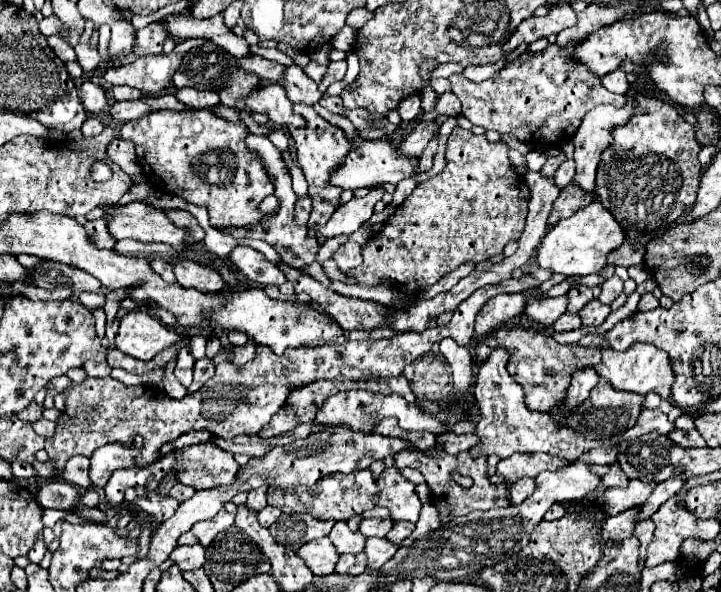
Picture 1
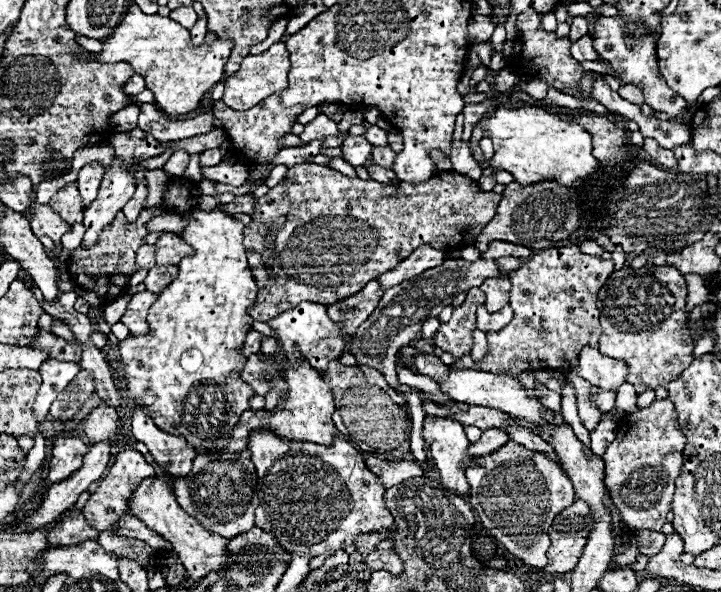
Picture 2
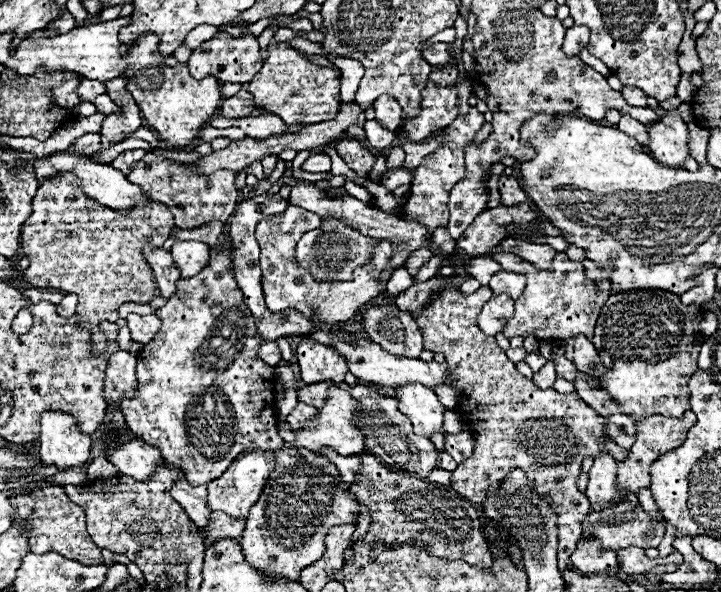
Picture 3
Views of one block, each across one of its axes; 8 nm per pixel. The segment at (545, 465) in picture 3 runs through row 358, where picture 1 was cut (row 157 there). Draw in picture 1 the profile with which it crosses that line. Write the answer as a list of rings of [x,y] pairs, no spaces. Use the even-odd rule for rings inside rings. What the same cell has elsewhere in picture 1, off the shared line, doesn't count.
[[[454,128],[454,132],[452,132],[450,138],[448,138],[446,160],[448,160],[446,170],[444,170],[442,174],[430,178],[428,182],[418,184],[418,186],[414,188],[414,192],[412,192],[412,194],[410,194],[410,196],[408,196],[408,198],[394,210],[394,214],[384,222],[382,232],[374,234],[374,236],[366,242],[366,246],[362,248],[364,262],[362,262],[360,266],[352,268],[352,270],[346,274],[348,278],[354,278],[358,284],[366,284],[366,286],[378,286],[378,284],[390,280],[392,284],[396,284],[396,290],[400,290],[406,298],[414,298],[414,296],[410,296],[414,290],[418,292],[418,290],[424,290],[424,286],[432,286],[432,284],[436,284],[444,274],[452,272],[454,268],[458,268],[458,266],[464,264],[464,262],[470,262],[470,260],[474,260],[474,262],[482,262],[482,260],[486,260],[486,258],[490,258],[490,256],[494,256],[494,254],[502,254],[502,250],[504,250],[504,246],[506,246],[508,242],[520,238],[520,234],[522,234],[522,230],[524,230],[524,224],[526,224],[526,216],[528,216],[528,198],[530,198],[530,190],[528,190],[524,178],[522,178],[522,176],[514,170],[514,166],[510,164],[510,158],[508,158],[508,146],[506,146],[504,142],[488,142],[486,136],[476,136],[476,134],[472,134],[470,130]]]

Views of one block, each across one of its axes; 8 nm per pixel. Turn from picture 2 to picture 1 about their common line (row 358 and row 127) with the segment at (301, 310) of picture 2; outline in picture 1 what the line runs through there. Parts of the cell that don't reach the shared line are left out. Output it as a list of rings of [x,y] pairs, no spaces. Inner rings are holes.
[[[294,104],[294,110],[306,118],[306,128],[302,130],[290,130],[290,136],[294,138],[294,144],[296,144],[296,154],[298,154],[298,164],[306,176],[306,182],[308,182],[308,194],[314,202],[314,208],[312,208],[312,214],[310,214],[310,220],[308,220],[308,228],[314,228],[318,230],[316,226],[324,226],[330,216],[334,214],[334,210],[340,206],[340,194],[342,190],[338,186],[332,186],[328,182],[332,170],[336,170],[336,166],[340,166],[340,162],[344,162],[344,154],[348,154],[348,150],[352,148],[348,142],[346,142],[346,136],[344,132],[338,128],[338,126],[332,126],[330,122],[326,122],[324,118],[320,118],[316,114],[314,108],[306,106],[306,104]]]

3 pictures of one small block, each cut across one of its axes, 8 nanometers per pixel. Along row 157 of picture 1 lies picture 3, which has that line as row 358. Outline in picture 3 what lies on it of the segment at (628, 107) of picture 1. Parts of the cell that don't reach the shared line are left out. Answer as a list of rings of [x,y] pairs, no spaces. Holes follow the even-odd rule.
[[[578,336],[574,340],[574,364],[578,366],[580,372],[588,376],[602,376],[608,372],[608,368],[602,364],[594,344],[586,336]]]

